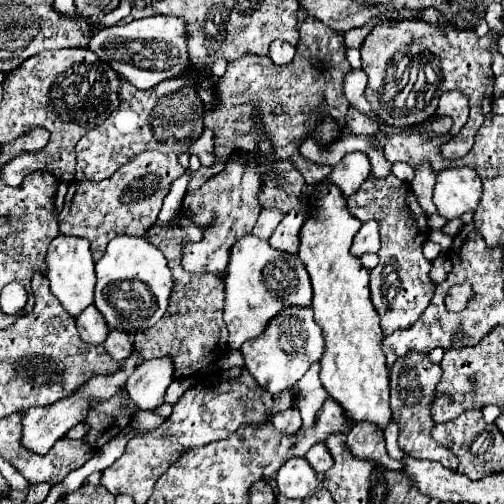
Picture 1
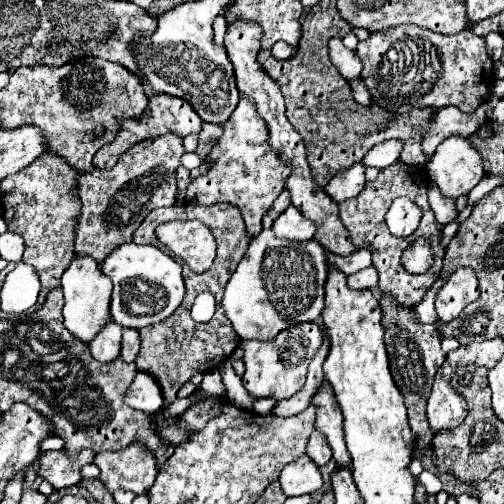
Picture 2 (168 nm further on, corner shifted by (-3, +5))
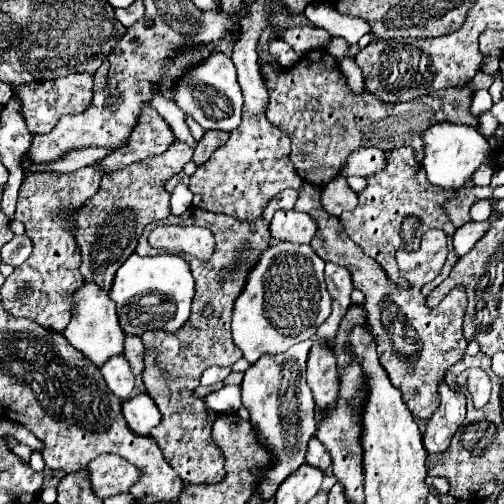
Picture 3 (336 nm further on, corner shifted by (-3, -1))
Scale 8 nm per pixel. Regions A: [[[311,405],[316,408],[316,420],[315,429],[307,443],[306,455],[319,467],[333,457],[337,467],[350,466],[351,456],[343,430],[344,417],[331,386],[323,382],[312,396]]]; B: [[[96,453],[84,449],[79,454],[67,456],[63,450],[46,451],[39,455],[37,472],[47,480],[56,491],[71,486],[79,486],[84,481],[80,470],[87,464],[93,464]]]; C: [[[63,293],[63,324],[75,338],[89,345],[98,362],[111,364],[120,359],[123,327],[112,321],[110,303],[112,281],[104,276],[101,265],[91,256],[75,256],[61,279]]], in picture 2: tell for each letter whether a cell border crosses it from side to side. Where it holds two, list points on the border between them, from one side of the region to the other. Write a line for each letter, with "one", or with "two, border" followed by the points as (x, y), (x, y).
A: two, border (315, 429), (323, 433), (333, 456)
B: one
C: two, border (111, 321), (89, 342), (89, 345)

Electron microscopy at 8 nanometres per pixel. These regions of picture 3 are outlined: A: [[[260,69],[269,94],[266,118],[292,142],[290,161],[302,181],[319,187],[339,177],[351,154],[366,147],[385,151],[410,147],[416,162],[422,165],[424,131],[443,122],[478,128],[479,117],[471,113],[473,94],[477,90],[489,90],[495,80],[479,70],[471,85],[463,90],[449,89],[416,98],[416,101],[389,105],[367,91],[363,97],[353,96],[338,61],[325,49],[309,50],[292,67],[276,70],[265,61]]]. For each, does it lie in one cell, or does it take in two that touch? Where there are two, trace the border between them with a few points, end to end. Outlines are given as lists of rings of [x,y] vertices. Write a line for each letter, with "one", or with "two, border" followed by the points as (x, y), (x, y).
A: one

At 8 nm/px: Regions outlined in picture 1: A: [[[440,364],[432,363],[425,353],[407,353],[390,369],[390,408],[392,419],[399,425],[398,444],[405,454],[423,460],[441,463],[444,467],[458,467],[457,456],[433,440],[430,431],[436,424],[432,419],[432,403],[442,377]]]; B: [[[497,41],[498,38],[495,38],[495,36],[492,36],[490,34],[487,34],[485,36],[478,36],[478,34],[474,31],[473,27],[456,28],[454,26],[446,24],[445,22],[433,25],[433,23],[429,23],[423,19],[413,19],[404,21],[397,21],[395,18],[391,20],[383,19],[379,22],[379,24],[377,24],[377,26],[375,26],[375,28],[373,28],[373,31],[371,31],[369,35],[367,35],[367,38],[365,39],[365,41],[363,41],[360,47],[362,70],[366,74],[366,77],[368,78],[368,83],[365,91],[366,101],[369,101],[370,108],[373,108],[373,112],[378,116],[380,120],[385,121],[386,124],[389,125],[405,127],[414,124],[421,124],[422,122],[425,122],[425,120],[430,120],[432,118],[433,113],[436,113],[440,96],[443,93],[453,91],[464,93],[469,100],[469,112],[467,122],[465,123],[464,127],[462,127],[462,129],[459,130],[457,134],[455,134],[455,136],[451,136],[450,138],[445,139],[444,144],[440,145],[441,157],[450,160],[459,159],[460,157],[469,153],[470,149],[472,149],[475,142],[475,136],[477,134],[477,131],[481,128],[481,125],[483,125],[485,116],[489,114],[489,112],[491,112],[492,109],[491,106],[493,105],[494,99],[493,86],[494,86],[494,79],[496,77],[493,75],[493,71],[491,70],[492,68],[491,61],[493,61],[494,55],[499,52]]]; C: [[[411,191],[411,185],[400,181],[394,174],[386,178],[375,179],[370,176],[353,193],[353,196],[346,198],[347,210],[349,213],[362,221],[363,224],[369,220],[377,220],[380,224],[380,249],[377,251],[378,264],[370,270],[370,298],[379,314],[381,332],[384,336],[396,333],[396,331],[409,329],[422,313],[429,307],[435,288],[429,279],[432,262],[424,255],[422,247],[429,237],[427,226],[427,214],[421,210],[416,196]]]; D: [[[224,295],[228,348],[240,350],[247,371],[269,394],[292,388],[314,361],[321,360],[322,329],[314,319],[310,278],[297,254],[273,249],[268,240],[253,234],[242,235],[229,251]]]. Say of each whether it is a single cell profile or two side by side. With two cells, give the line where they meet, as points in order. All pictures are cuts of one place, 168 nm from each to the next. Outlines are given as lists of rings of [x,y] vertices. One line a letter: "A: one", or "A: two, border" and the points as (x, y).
A: one
B: one
C: one
D: two, border (311, 306), (285, 306), (267, 323), (259, 335), (246, 340), (240, 349)

